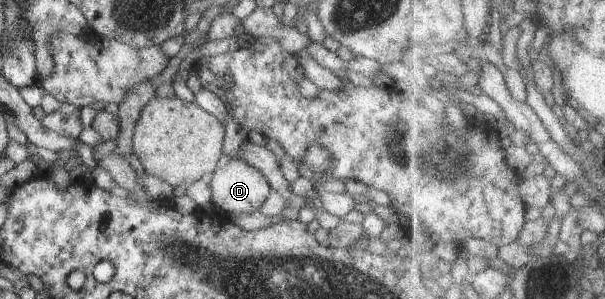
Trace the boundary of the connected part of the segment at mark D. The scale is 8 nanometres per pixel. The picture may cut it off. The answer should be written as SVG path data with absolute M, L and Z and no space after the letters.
M242 158L228 159L227 162L220 164L207 182L211 187L214 207L217 211L222 211L226 217L260 211L262 204L270 199L270 186L267 179Z

